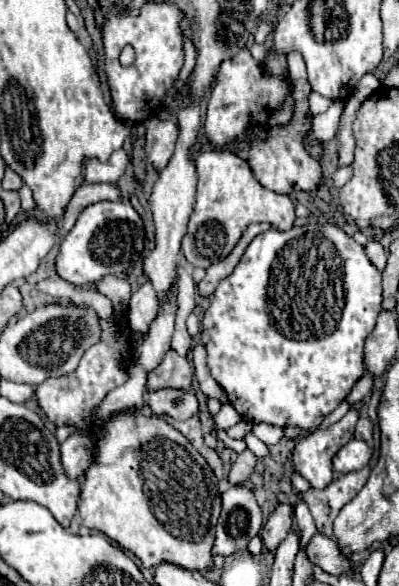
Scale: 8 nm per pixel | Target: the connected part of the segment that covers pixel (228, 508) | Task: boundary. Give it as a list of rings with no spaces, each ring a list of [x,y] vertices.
[[[246,483],[232,485],[222,493],[222,513],[216,525],[216,543],[212,553],[228,557],[236,551],[244,551],[260,527],[262,509],[254,491]]]

